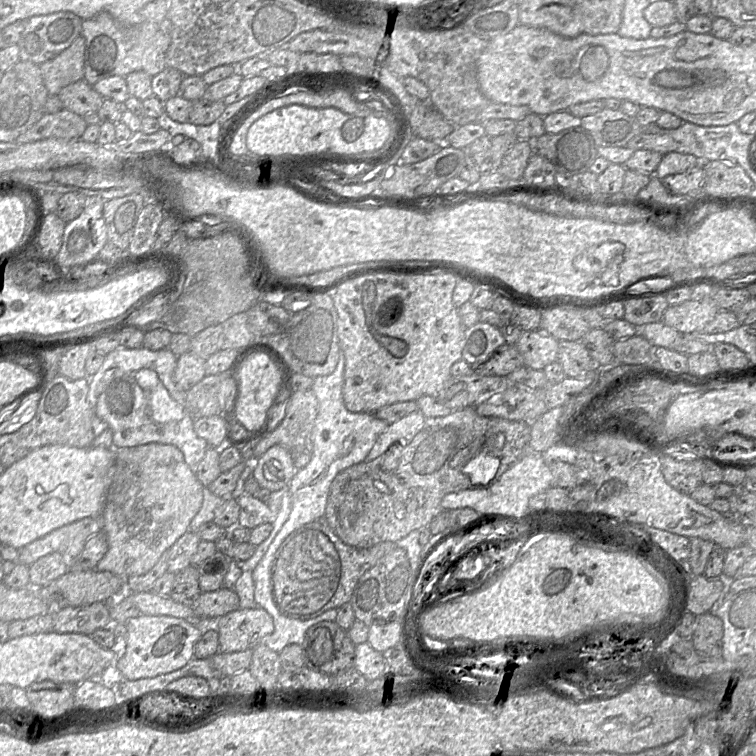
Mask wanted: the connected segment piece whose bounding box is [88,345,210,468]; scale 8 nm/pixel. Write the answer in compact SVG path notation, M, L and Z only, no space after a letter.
M119 346L105 356L99 370L89 377L88 403L95 415L108 423L113 431L113 448L121 449L148 443L171 444L184 454L191 468L196 468L209 449L208 442L194 430L194 418L187 408L187 392L179 389L174 381L178 356L169 348L152 351L144 346L126 348Z

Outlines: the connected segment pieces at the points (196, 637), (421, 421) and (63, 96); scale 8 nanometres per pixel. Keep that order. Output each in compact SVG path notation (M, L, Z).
M144 615L129 619L127 623L127 646L124 656L118 661L118 668L128 680L152 678L161 674L170 673L187 665L194 658L194 648L201 639L206 626L206 620L202 625L182 618L166 615Z
M417 410L390 424L387 430L378 437L366 460L374 460L391 446L407 441L424 427L427 420L425 415Z
M84 79L62 88L57 96L65 109L80 116L97 112L104 100Z

